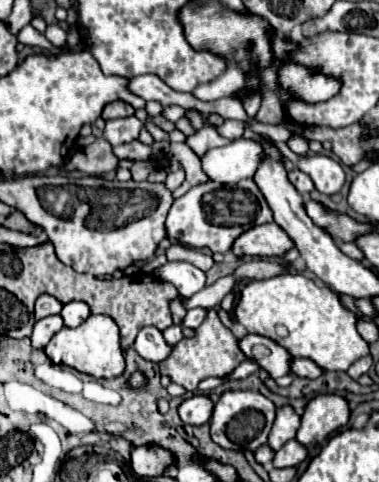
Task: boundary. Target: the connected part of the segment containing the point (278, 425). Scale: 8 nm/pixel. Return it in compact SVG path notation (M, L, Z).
M284 404L276 410L276 420L268 436L268 446L272 450L280 450L288 440L292 440L298 432L300 426L300 416L290 404Z

